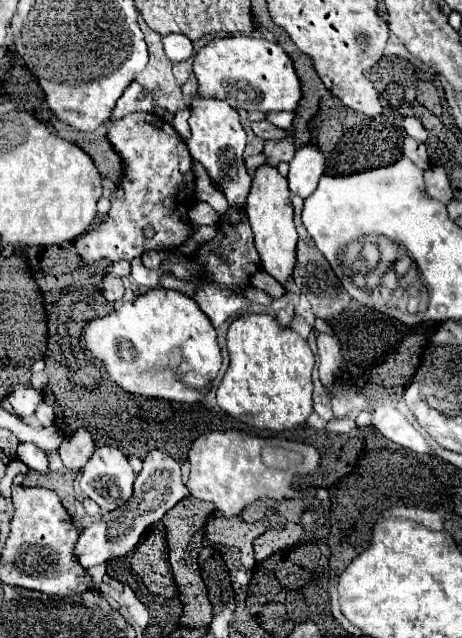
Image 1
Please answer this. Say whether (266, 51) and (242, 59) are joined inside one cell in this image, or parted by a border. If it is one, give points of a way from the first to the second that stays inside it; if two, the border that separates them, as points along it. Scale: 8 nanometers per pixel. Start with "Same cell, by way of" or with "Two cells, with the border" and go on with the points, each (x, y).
Same cell, by way of (253, 50)

